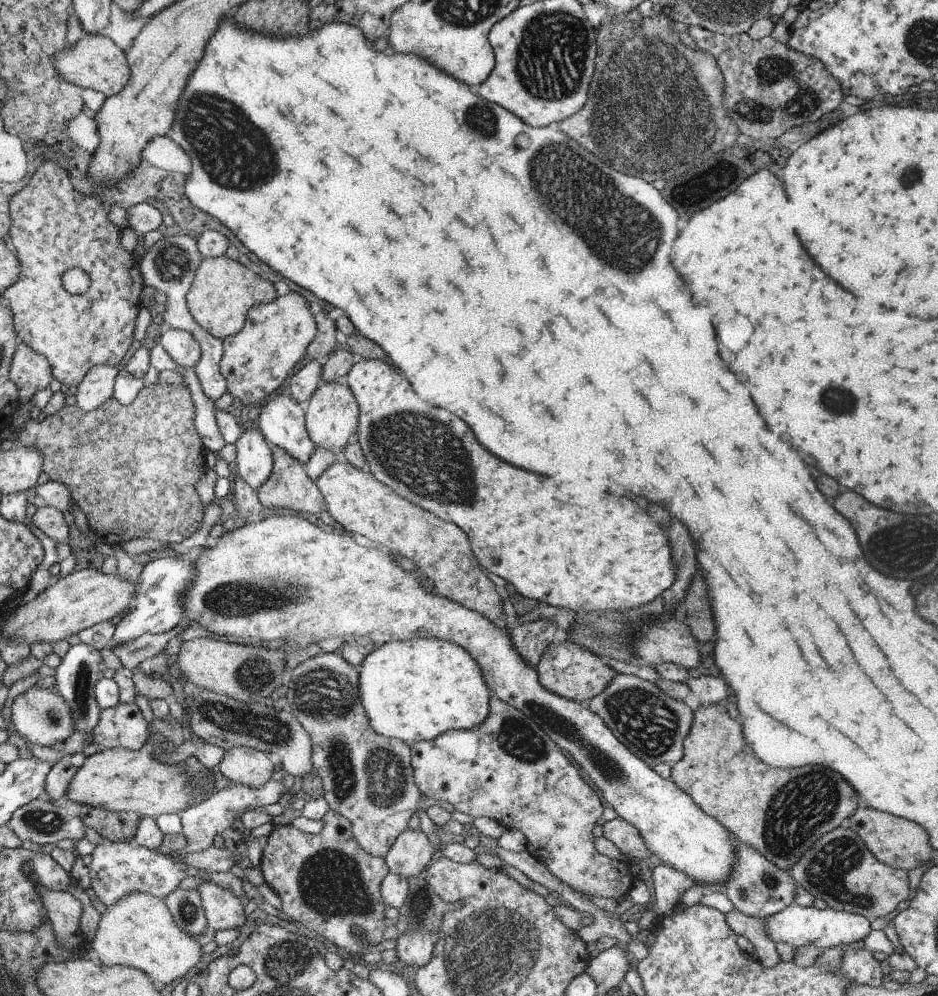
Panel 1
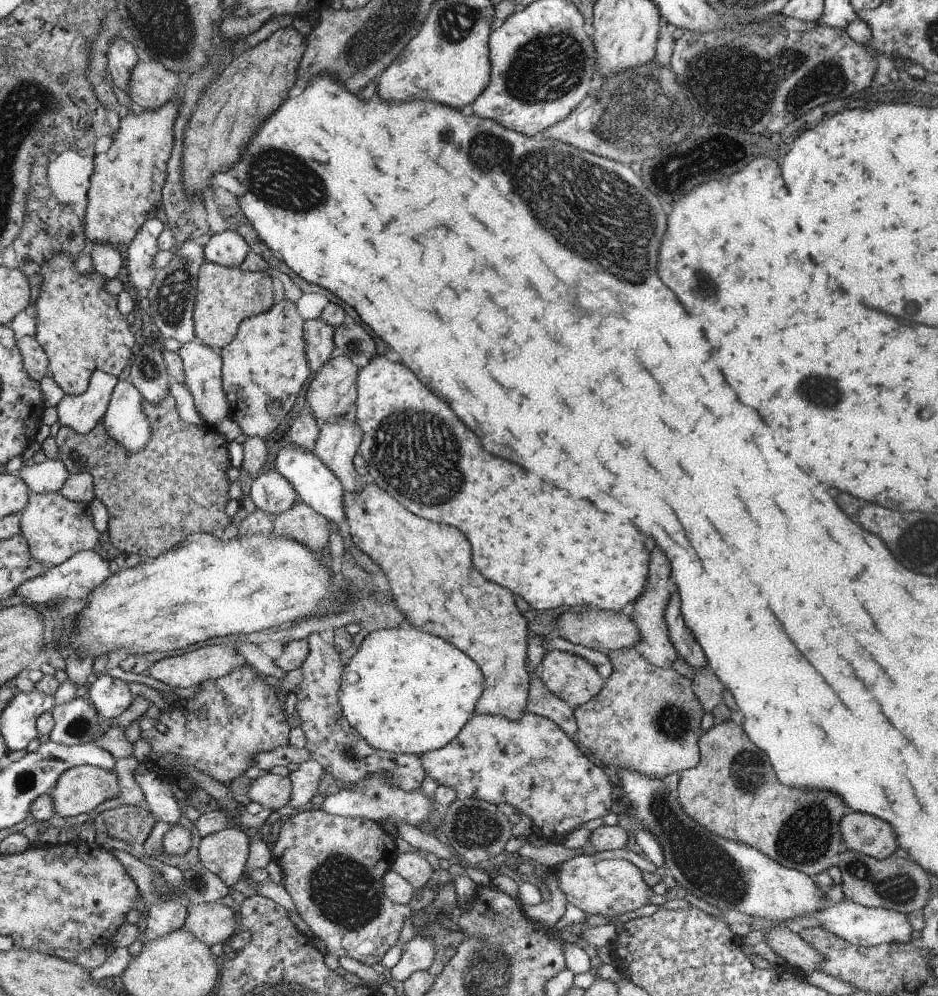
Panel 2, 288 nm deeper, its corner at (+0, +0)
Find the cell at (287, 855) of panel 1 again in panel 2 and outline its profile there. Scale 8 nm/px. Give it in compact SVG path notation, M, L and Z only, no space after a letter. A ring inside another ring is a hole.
M309 806L295 812L295 816L281 826L271 850L271 860L281 868L281 884L291 896L297 914L335 958L347 956L369 966L379 962L391 946L399 944L401 928L411 916L413 906L399 906L383 892L383 874L395 862L395 838L383 832L377 822L365 818L339 818Z

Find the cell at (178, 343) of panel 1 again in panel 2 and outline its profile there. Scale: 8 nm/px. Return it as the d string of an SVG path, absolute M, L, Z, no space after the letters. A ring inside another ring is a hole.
M193 340L189 344L183 344L175 354L179 354L179 358L183 362L183 370L185 370L185 384L183 386L193 396L193 404L195 404L197 414L201 416L205 426L215 428L223 416L229 416L227 398L221 390L221 356L219 356L219 350L213 350L209 346L203 346L203 342Z

